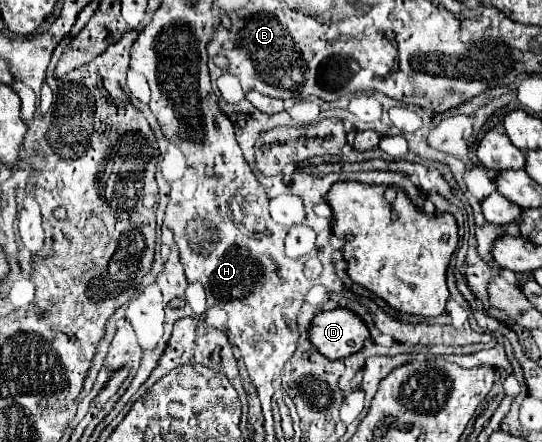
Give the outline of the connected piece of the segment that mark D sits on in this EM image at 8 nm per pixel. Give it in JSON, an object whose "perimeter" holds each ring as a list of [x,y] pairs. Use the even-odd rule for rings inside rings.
{"perimeter":[[[349,309],[321,311],[311,321],[311,343],[329,359],[343,359],[361,351],[367,339],[365,321]]]}

